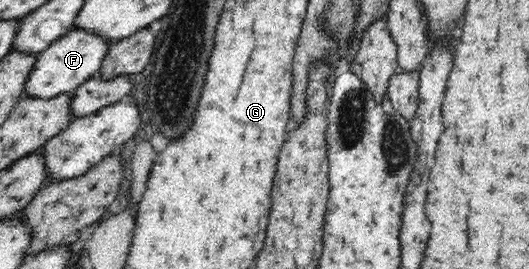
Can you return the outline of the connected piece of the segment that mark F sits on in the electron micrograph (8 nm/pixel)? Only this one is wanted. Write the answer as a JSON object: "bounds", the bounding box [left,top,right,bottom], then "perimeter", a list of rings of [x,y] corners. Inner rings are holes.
{"bounds":[23,27,112,98],"perimeter":[[[75,27],[39,53],[38,60],[30,72],[28,84],[24,88],[23,96],[50,98],[73,92],[91,76],[98,74],[111,45],[112,42],[108,37],[88,31],[84,27]]]}

